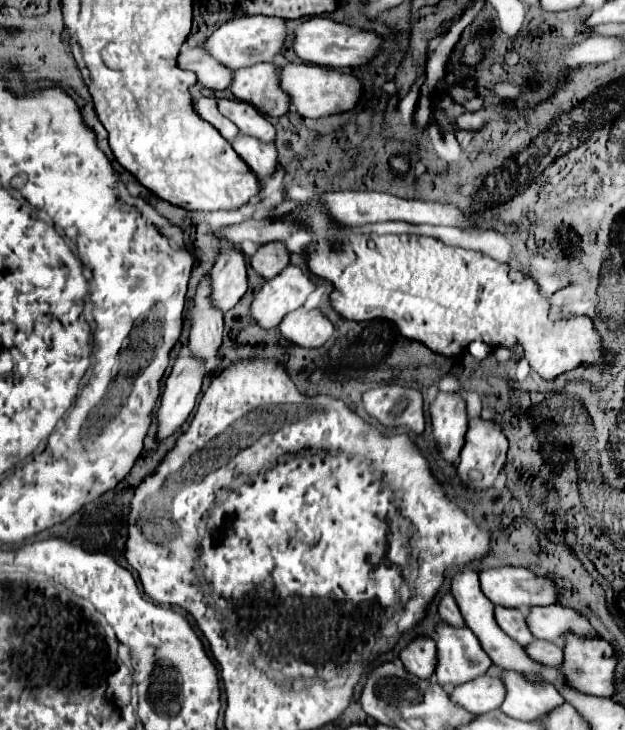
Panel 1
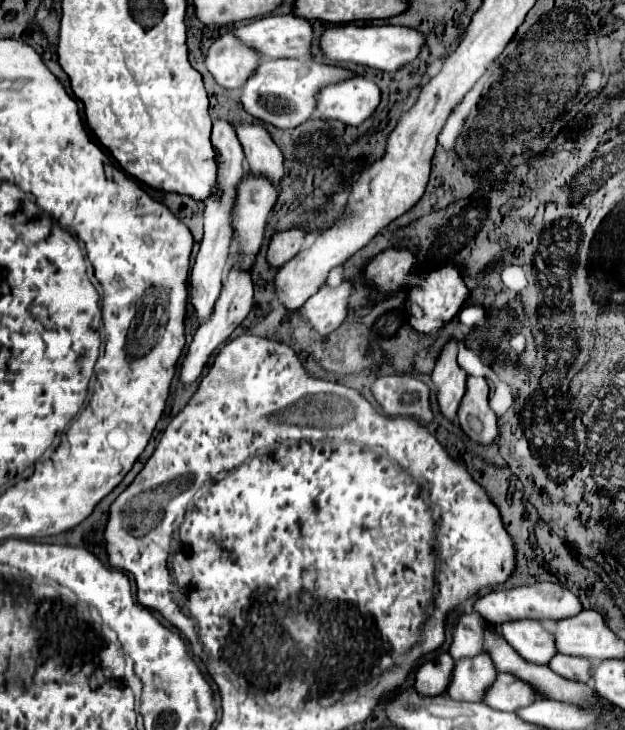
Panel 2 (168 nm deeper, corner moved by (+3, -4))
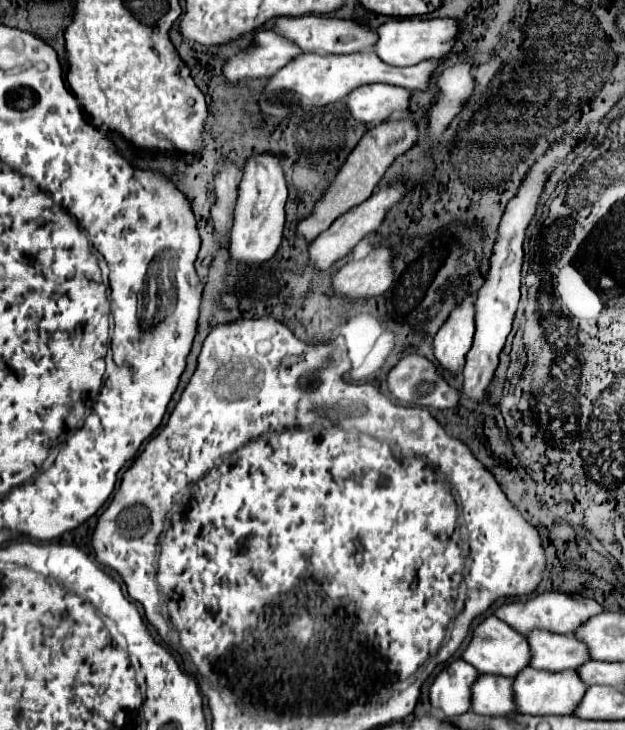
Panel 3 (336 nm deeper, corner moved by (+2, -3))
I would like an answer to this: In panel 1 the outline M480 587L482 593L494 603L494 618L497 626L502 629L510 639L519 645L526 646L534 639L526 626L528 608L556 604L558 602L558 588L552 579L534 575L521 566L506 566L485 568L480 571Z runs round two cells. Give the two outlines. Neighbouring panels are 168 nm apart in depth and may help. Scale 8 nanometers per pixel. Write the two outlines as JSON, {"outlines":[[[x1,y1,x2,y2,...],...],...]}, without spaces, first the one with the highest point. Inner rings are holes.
{"outlines":[[[506,566,485,568,480,571,480,587,482,593,494,606,501,605,512,609,527,611,534,606,556,604,558,602,558,588,552,579,534,575,521,566]],[[501,605,494,606,494,618,497,626,502,629,510,639,519,645,526,646,534,639,526,626,527,611,512,609]]]}

